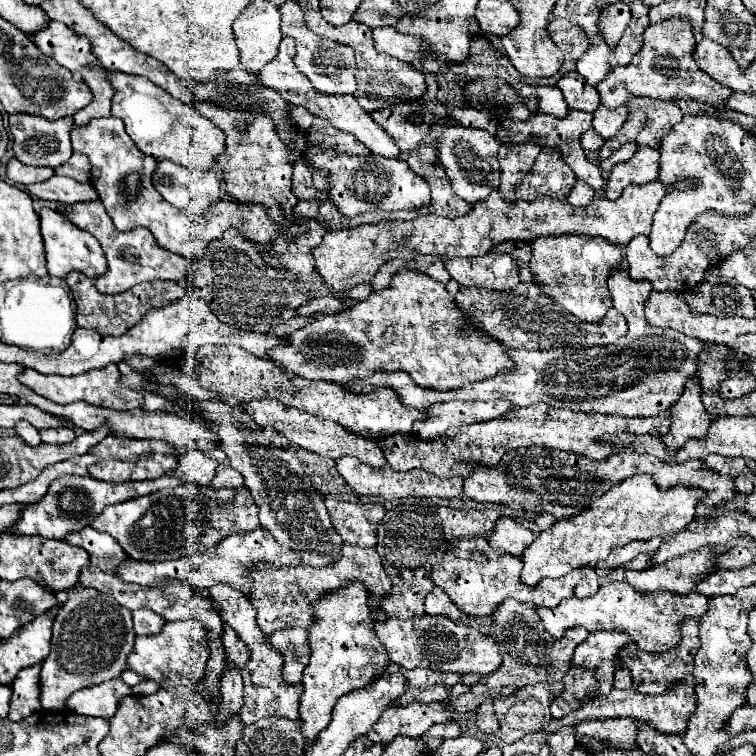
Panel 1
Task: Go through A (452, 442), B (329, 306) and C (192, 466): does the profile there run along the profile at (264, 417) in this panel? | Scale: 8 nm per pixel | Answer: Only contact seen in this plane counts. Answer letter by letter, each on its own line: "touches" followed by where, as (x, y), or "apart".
A: touches (383, 452)
B: apart
C: apart

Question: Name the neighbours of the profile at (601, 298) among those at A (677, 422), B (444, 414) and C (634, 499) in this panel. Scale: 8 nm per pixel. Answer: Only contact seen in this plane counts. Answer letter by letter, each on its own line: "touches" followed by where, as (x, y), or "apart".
A: apart
B: apart
C: apart

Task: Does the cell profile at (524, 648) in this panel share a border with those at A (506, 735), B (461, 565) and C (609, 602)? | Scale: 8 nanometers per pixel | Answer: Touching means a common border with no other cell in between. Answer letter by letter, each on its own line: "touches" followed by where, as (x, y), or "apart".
A: touches (527, 685)
B: touches (517, 600)
C: touches (564, 630)

